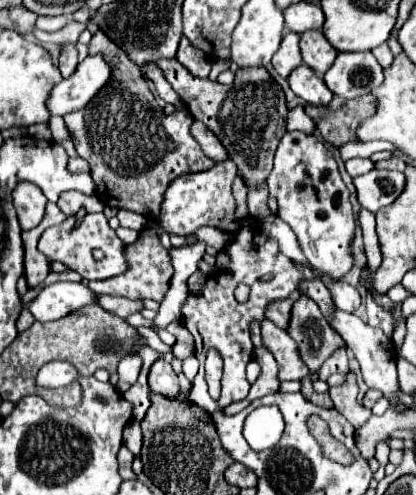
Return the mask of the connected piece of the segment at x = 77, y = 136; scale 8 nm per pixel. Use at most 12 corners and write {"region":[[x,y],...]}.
{"region":[[114,42],[112,76],[64,114],[104,206],[158,220],[168,184],[214,160],[166,118]]}

